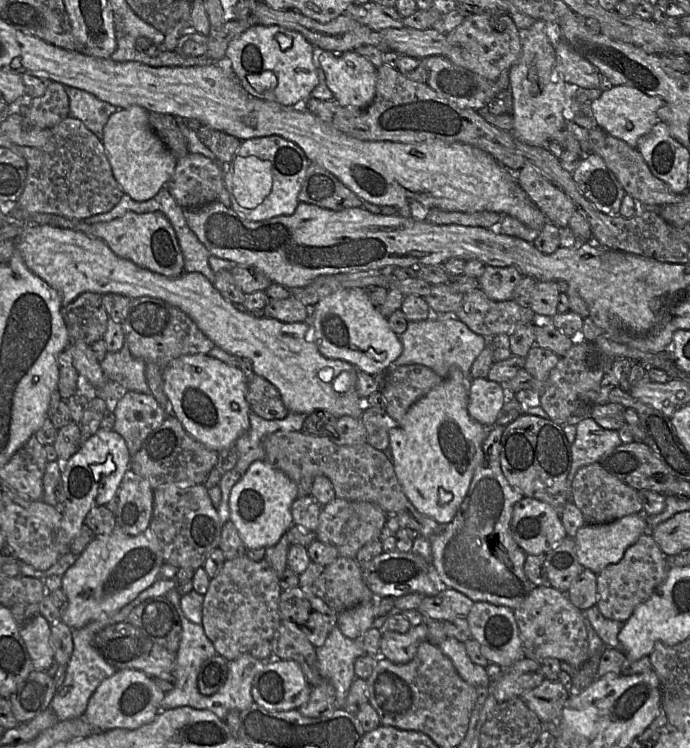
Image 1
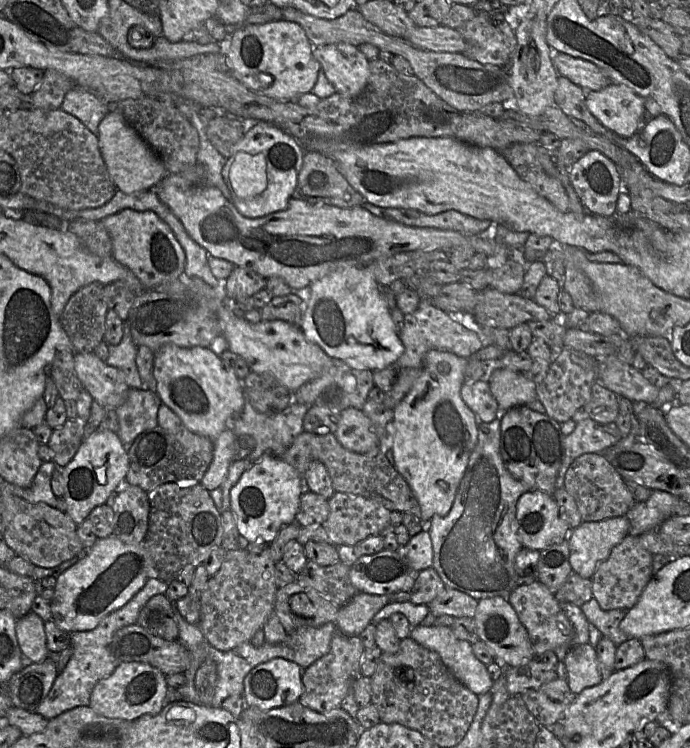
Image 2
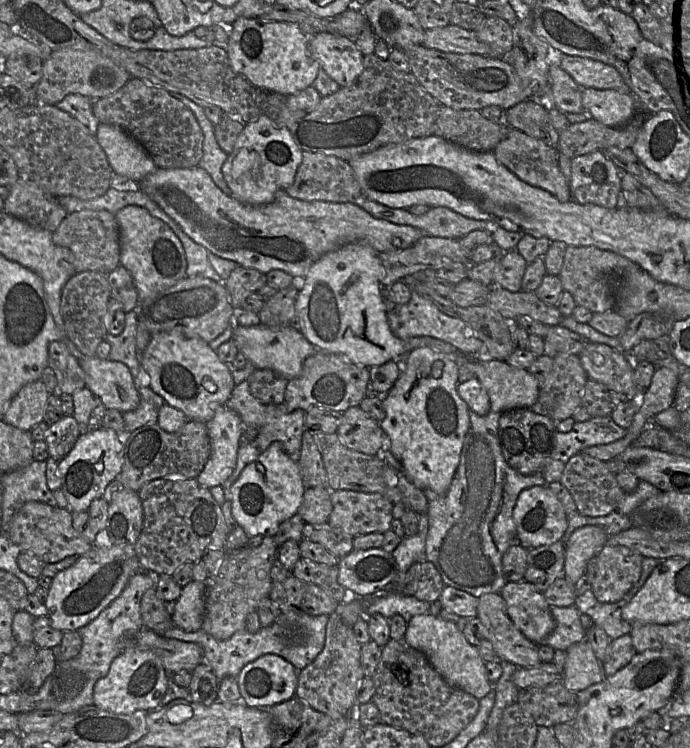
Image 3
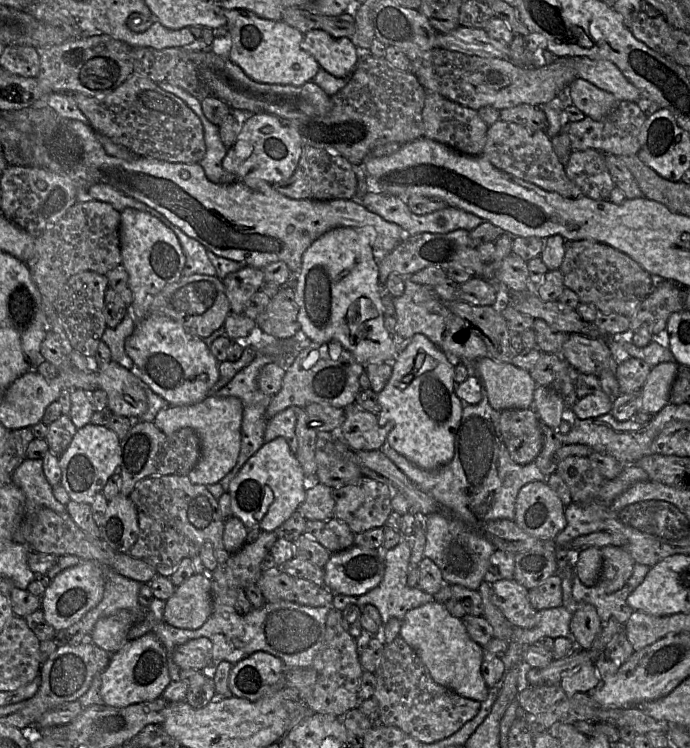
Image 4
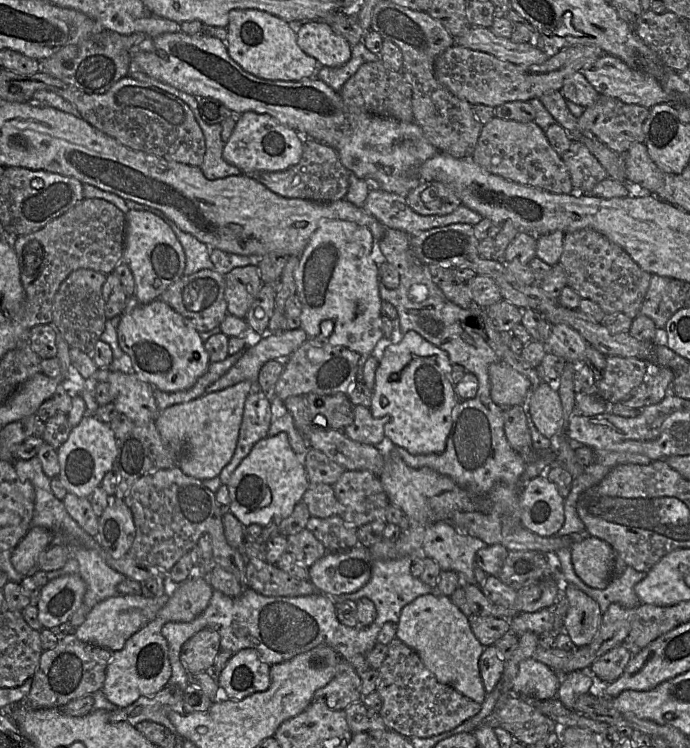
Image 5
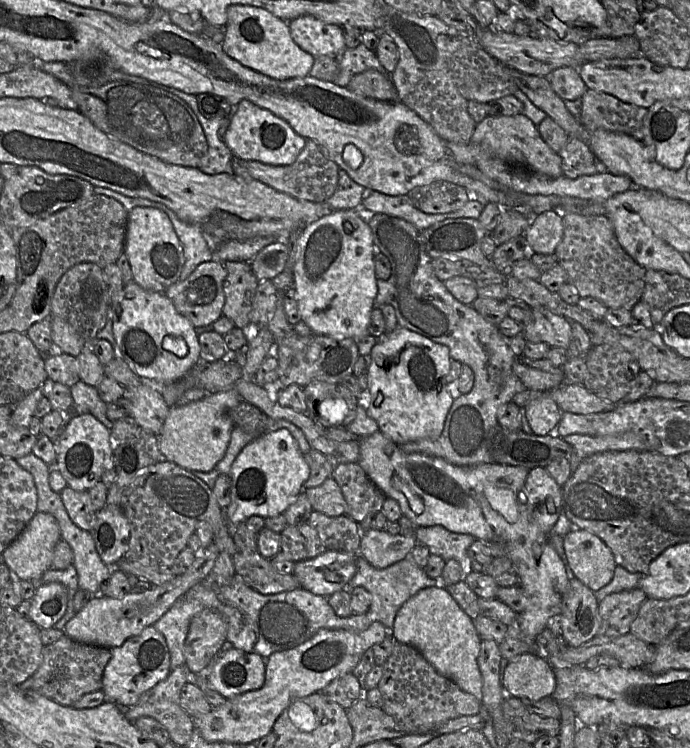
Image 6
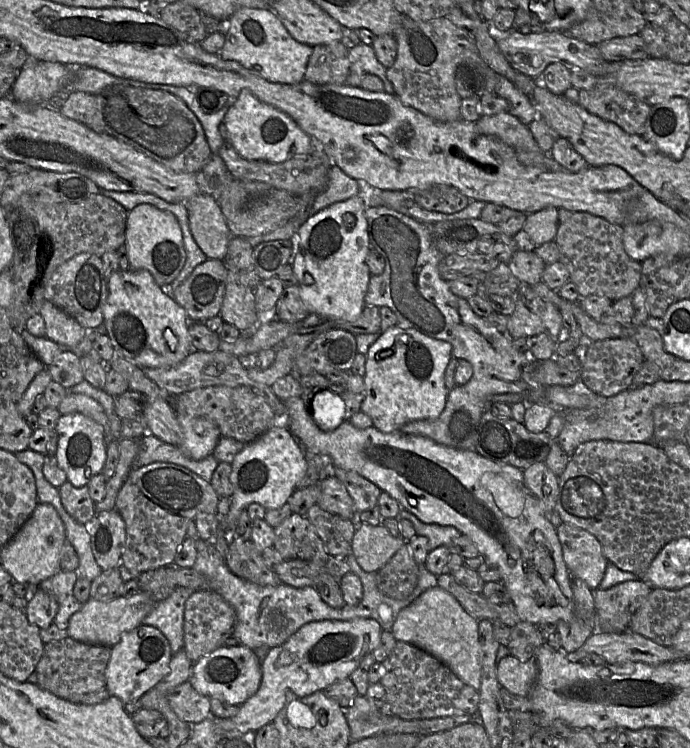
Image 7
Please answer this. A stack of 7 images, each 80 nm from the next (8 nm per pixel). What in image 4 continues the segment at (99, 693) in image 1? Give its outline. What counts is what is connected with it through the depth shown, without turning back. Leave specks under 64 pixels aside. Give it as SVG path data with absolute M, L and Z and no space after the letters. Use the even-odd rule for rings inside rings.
M149 632L133 640L127 640L123 646L112 653L105 669L101 672L100 696L105 705L123 708L131 704L152 701L162 696L170 681L169 669L164 645Z

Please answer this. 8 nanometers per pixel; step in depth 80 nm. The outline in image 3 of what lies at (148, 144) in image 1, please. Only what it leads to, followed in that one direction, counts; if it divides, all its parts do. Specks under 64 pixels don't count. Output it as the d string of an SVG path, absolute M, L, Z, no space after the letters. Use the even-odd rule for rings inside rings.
M100 123L95 136L117 178L138 183L157 168L145 149L119 127Z

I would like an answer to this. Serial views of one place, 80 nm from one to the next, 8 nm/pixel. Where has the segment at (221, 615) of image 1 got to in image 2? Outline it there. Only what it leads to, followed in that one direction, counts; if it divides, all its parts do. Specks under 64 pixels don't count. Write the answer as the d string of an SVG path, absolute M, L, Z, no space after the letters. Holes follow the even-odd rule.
M268 545L260 554L251 554L247 550L226 551L224 561L218 572L209 577L207 586L200 593L199 626L209 644L220 651L229 651L245 642L263 628L269 616L275 611L275 598L278 586L275 581L275 562Z

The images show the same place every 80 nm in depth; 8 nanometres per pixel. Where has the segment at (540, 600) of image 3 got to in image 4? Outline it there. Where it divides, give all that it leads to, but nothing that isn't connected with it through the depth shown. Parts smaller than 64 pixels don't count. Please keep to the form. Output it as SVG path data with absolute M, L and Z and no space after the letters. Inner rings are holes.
M513 579L491 583L492 601L515 627L533 628L539 613L529 601L529 590Z

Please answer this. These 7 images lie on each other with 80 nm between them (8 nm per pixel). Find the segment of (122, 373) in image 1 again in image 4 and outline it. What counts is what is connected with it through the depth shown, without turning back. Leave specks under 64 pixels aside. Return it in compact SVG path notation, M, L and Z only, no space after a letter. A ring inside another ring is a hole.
M128 305L123 320L114 328L106 327L101 340L108 345L111 359L130 370L134 366L133 360L125 351L125 341L135 329L135 313L132 305Z

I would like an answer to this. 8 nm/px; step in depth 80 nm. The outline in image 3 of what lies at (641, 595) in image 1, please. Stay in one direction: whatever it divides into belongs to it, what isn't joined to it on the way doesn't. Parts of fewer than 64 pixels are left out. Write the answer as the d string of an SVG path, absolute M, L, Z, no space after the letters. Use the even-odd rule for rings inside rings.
M605 545L589 562L586 583L599 602L618 602L639 580L643 559L626 546Z

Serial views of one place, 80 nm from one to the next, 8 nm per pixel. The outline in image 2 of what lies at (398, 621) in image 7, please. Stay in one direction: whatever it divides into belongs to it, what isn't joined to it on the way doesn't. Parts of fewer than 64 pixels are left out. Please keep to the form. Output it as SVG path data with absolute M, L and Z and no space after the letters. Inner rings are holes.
M417 625L411 628L409 636L438 653L453 676L471 692L477 696L490 692L493 681L487 666L474 656L472 644L458 639L451 627Z

